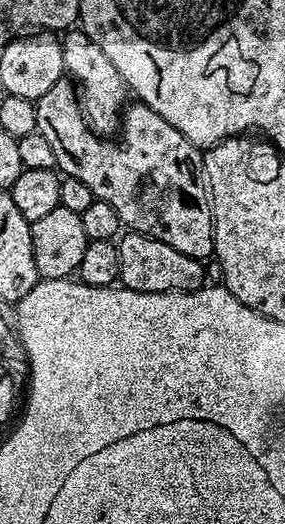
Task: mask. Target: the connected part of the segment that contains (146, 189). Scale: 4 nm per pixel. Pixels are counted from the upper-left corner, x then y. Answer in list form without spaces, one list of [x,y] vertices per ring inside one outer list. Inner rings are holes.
[[[65,77],[61,78],[55,85],[51,85],[51,89],[47,89],[47,93],[43,93],[43,97],[36,100],[36,105],[36,131],[43,137],[47,137],[47,141],[55,153],[55,161],[57,162],[56,170],[62,176],[70,175],[79,181],[83,181],[83,185],[87,185],[87,189],[91,189],[94,199],[107,201],[107,205],[111,205],[111,209],[115,209],[115,213],[119,213],[122,224],[130,232],[139,235],[150,235],[153,239],[158,239],[167,245],[171,245],[171,249],[179,249],[179,253],[187,253],[187,257],[191,257],[192,259],[205,261],[208,260],[207,257],[210,258],[213,255],[213,204],[209,202],[209,188],[205,186],[203,178],[203,151],[202,148],[196,147],[191,141],[187,141],[187,137],[183,137],[183,133],[179,133],[179,129],[175,129],[175,125],[167,125],[167,121],[163,121],[163,117],[159,117],[159,113],[155,113],[147,104],[140,101],[133,101],[124,108],[121,116],[121,125],[119,128],[121,140],[118,143],[109,143],[113,141],[97,135],[90,129],[89,122],[85,119],[85,113],[81,109],[78,92],[75,90],[74,84]]]

